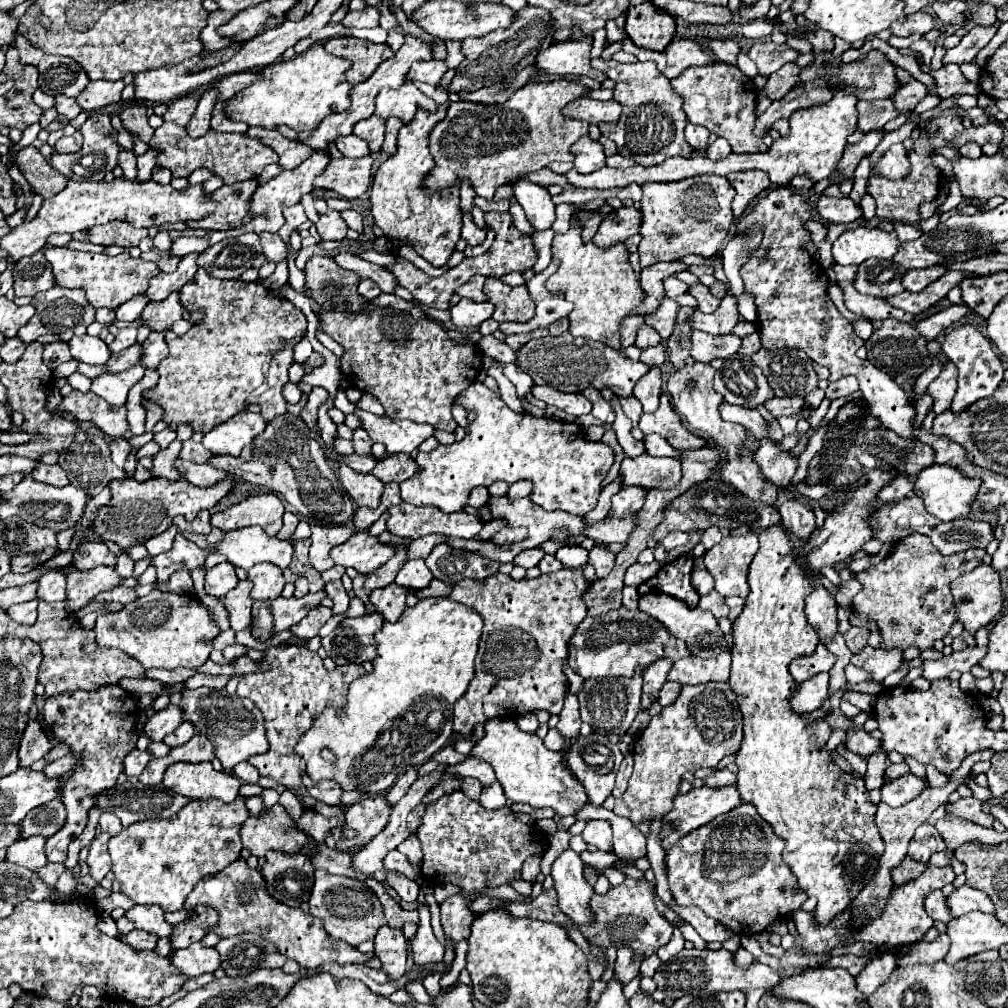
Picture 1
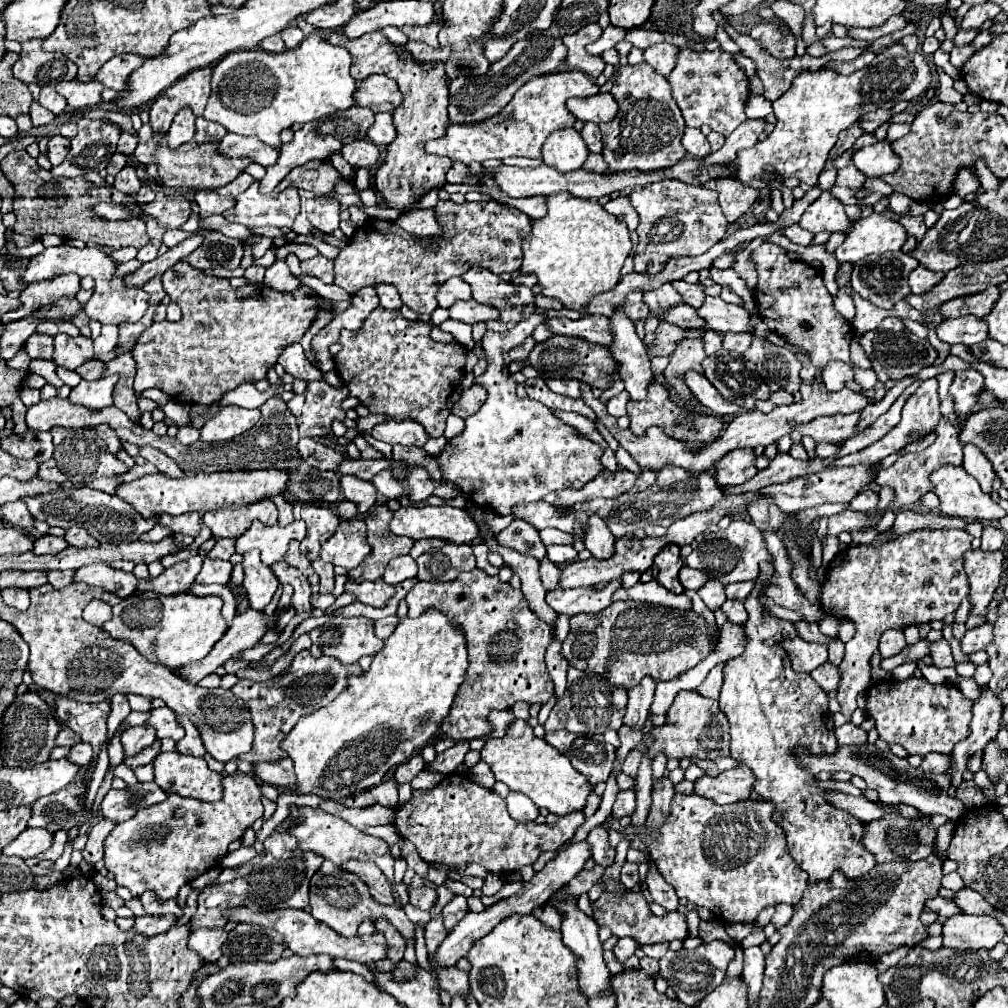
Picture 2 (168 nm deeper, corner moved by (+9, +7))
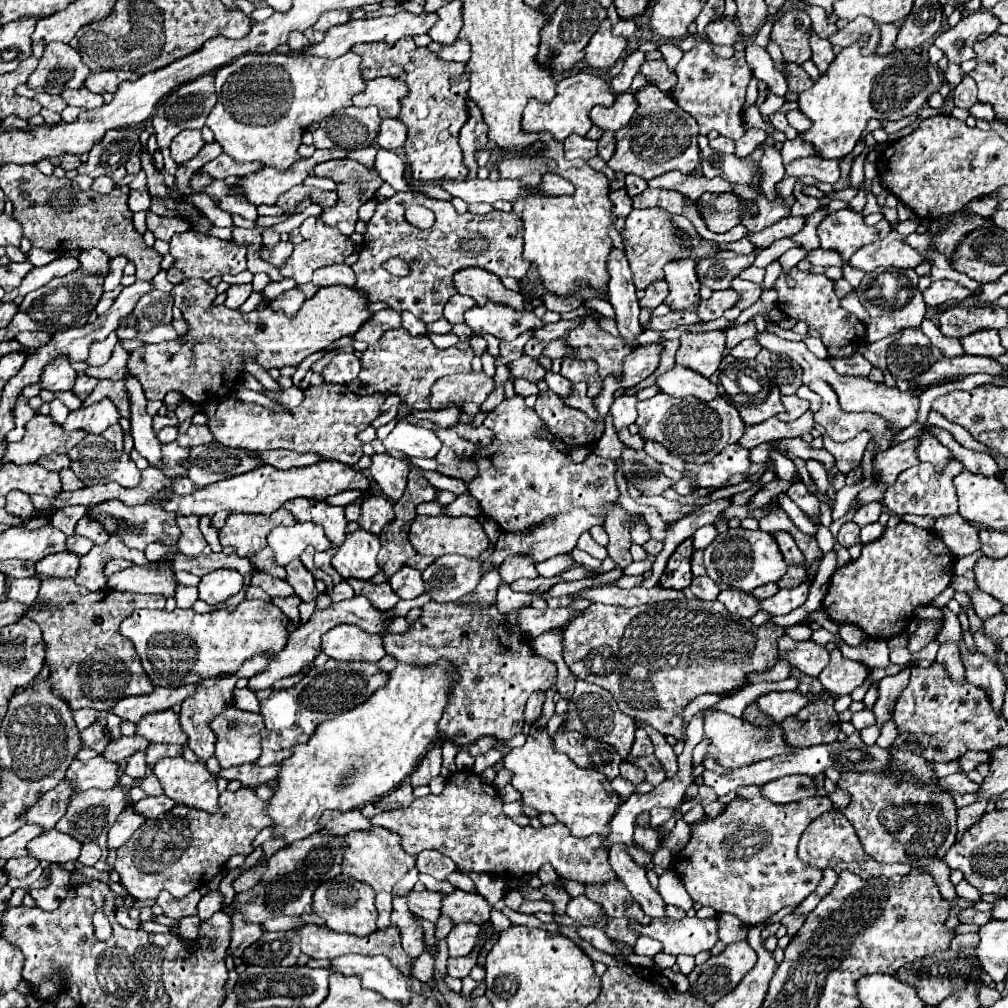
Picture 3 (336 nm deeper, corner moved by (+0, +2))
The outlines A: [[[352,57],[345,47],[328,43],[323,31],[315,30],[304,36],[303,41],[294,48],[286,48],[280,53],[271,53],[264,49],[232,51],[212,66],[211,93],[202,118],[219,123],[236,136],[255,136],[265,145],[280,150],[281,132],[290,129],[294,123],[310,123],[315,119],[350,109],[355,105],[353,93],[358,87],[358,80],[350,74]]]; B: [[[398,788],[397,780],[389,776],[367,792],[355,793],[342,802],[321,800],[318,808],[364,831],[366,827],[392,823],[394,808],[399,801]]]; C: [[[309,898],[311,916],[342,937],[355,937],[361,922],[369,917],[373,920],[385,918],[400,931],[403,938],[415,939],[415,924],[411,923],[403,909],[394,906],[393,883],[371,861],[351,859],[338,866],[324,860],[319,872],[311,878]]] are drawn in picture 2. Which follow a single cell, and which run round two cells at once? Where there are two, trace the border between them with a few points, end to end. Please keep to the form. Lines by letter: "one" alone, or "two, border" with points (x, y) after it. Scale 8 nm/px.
A: one
B: two, border (343, 801), (351, 807), (378, 803), (393, 808)
C: two, border (341, 868), (350, 869), (354, 872), (365, 885), (368, 892), (378, 902), (393, 906)

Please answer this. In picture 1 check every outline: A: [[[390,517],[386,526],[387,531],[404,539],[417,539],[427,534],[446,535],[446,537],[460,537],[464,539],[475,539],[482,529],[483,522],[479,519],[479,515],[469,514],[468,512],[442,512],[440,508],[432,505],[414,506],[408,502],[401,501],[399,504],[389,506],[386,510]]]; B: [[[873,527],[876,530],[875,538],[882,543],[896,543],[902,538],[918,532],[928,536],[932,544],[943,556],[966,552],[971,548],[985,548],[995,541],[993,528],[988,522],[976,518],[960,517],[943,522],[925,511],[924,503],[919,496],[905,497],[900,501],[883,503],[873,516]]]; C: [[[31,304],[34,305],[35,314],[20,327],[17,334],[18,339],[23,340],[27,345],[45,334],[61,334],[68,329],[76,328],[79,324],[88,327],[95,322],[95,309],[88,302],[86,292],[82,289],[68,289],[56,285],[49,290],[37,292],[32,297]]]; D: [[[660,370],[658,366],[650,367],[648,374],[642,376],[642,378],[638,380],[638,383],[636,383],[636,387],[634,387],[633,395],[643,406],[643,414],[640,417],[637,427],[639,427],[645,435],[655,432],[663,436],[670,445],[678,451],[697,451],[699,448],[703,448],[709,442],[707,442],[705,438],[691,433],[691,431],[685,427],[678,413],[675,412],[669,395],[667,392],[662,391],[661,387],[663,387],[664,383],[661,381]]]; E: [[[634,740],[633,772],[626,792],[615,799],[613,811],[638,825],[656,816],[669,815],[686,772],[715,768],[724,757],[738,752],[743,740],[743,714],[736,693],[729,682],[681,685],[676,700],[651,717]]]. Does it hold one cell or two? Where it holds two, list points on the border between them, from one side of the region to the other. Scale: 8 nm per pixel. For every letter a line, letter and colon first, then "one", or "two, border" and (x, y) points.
A: one
B: one
C: one
D: two, border (663, 392), (658, 397), (658, 405), (655, 410), (643, 413)
E: one

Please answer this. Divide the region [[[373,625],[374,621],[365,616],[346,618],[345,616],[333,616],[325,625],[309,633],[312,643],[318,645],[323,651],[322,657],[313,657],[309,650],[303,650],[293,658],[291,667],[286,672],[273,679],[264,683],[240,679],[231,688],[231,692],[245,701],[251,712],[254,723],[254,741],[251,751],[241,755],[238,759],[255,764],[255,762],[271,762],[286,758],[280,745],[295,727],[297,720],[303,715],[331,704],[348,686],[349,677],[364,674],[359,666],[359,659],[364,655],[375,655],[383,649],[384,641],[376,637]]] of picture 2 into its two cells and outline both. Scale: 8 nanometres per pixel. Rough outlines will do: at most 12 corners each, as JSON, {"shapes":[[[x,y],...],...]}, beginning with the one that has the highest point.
{"shapes":[[[333,616],[309,635],[323,654],[353,664],[384,641],[365,616]],[[300,651],[264,683],[231,692],[254,723],[255,764],[286,758],[297,720],[331,704],[364,674],[325,654]]]}

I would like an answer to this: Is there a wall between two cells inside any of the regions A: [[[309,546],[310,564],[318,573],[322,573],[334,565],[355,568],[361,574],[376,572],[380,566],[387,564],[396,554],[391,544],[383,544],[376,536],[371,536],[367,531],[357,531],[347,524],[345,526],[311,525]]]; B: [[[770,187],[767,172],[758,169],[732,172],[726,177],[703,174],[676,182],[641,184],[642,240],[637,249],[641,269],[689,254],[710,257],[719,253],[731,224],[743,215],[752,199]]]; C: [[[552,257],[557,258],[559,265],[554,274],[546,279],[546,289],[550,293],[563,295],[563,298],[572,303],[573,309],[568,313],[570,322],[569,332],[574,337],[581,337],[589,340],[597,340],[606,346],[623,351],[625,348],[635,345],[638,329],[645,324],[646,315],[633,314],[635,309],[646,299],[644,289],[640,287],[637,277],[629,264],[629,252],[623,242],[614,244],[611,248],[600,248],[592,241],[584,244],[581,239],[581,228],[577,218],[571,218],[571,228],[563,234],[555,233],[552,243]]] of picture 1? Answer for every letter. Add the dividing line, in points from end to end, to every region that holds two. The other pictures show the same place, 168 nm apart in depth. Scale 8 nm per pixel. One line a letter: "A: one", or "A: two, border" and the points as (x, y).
A: two, border (354, 530), (348, 539), (335, 545), (328, 552), (329, 557), (335, 564)
B: two, border (726, 177), (735, 192), (730, 208), (732, 215), (736, 219)
C: two, border (632, 313), (630, 312), (619, 326), (620, 345), (623, 348)

